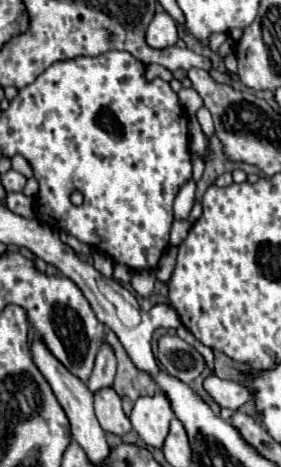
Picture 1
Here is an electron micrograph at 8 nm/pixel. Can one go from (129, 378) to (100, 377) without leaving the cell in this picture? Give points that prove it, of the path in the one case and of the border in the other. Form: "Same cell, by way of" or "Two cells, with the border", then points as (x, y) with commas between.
Two cells, with the border (105, 343), (108, 343), (110, 345), (110, 348), (112, 348), (117, 358), (117, 374), (114, 380), (114, 384), (111, 387)

